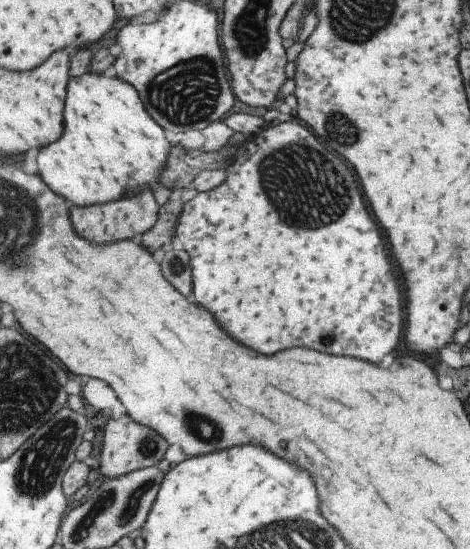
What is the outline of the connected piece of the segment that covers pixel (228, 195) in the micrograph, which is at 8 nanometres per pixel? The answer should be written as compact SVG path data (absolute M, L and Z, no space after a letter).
M294 120L276 123L261 128L259 133L249 138L239 149L235 159L227 166L228 176L222 186L208 192L199 192L192 200L183 206L183 211L176 227L176 236L182 243L182 249L190 255L193 279L195 279L195 301L209 309L221 327L235 337L239 343L249 345L265 355L273 355L281 349L289 347L311 347L321 353L333 355L349 355L361 361L381 361L389 351L393 351L399 343L401 325L403 325L403 299L401 287L397 285L397 275L389 261L389 255L383 245L383 237L379 233L377 223L369 217L359 187L351 175L351 169L325 147L325 143L313 137L305 127L301 127Z

